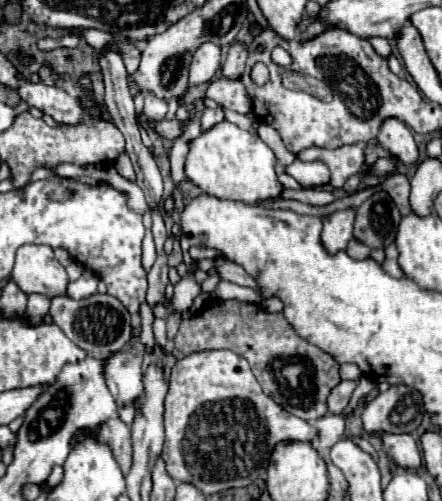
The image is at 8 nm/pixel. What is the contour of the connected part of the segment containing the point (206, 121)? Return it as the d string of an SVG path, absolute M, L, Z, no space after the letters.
M205 108L202 117L200 117L200 125L202 125L202 133L208 131L210 127L214 127L216 123L224 121L224 111L222 109Z

